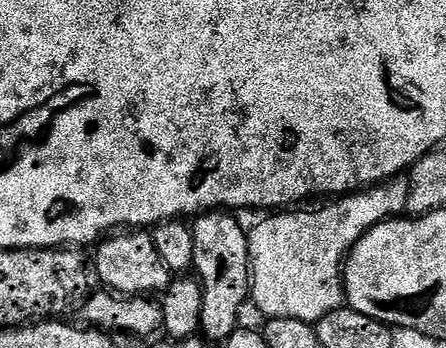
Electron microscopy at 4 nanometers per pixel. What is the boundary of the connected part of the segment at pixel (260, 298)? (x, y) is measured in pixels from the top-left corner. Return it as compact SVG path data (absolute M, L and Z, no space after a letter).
M398 176L395 178L386 178L384 182L378 182L376 186L367 186L359 190L353 191L352 194L347 194L338 197L336 200L323 208L317 210L309 210L307 212L279 212L271 214L262 218L261 222L257 223L253 228L248 229L248 254L250 266L250 297L256 306L265 314L264 317L270 318L285 318L285 319L299 319L304 322L315 324L323 316L329 314L333 310L338 310L344 303L344 279L343 279L343 265L345 256L349 253L352 246L357 243L366 231L371 227L376 226L380 222L385 222L391 217L400 217L407 208L407 196L409 195L409 179L405 176Z

